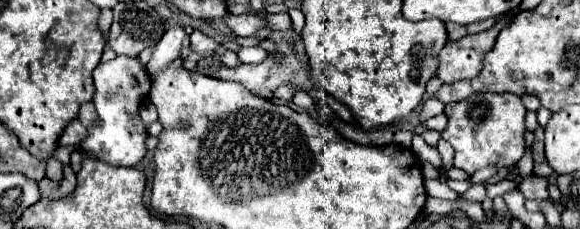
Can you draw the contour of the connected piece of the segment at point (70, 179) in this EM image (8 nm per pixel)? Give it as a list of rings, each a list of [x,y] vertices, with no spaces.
[[[69,165],[63,169],[63,173],[65,173],[65,177],[63,177],[63,181],[59,181],[59,183],[53,183],[53,181],[49,181],[49,179],[41,179],[41,181],[39,181],[39,191],[41,191],[41,197],[43,197],[43,199],[57,201],[57,199],[63,199],[63,197],[67,197],[67,195],[73,193],[73,189],[75,189],[75,185],[77,185],[75,173],[73,173],[73,169],[71,169]]]

